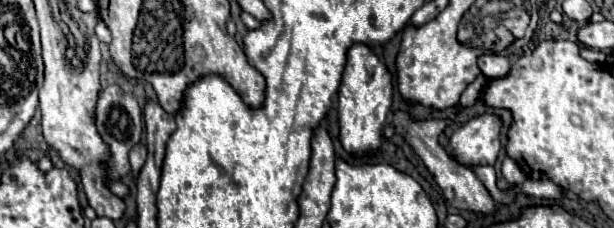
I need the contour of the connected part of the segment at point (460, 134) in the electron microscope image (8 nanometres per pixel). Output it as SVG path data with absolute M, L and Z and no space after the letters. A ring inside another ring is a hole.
M480 115L462 125L450 137L452 157L466 165L494 165L500 151L500 121L492 115Z

